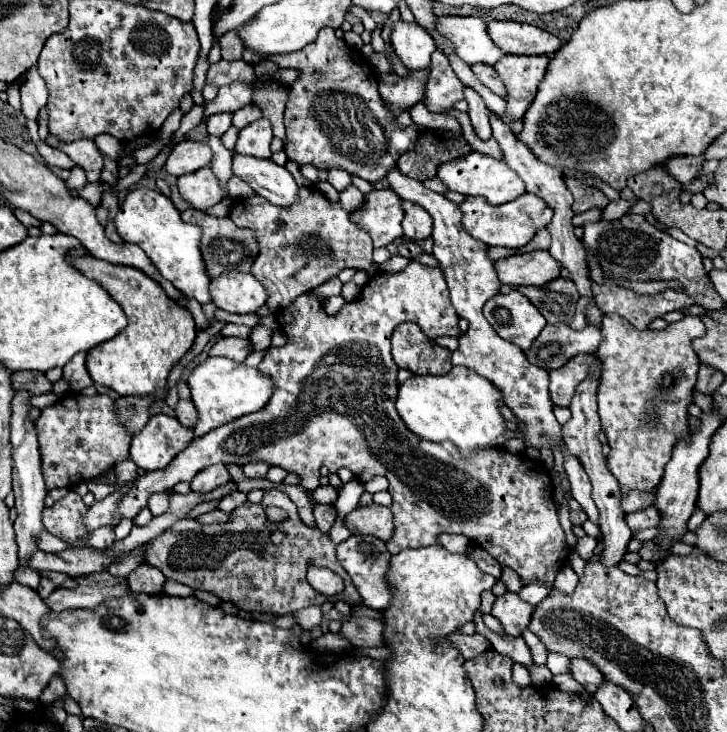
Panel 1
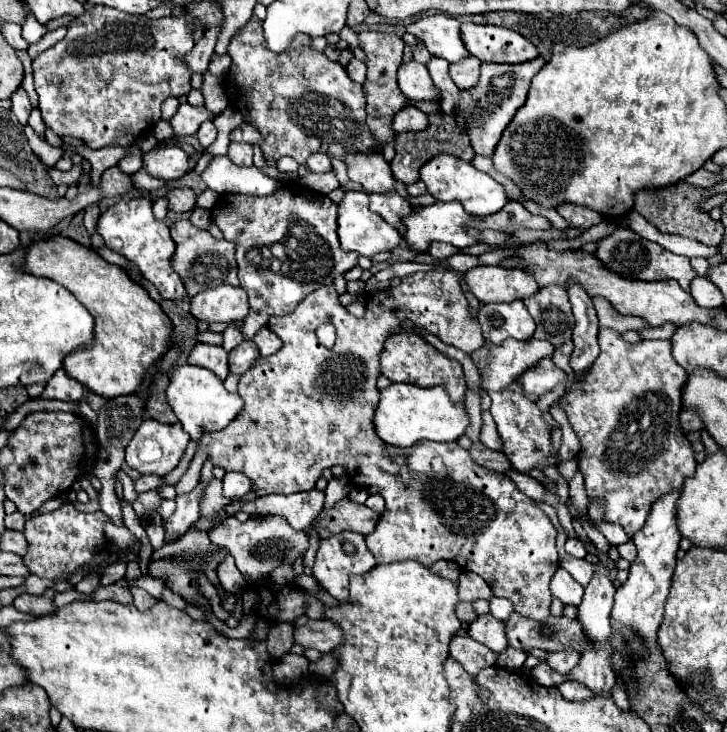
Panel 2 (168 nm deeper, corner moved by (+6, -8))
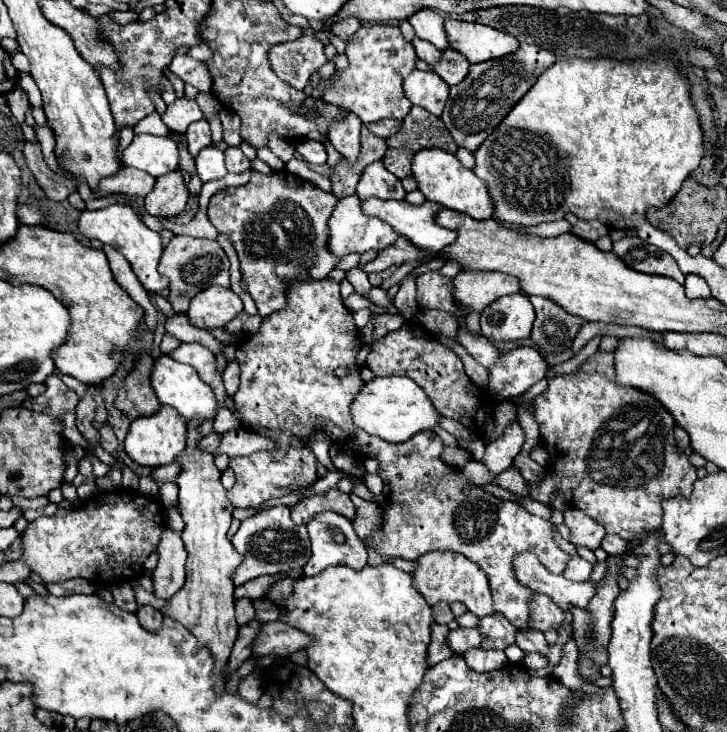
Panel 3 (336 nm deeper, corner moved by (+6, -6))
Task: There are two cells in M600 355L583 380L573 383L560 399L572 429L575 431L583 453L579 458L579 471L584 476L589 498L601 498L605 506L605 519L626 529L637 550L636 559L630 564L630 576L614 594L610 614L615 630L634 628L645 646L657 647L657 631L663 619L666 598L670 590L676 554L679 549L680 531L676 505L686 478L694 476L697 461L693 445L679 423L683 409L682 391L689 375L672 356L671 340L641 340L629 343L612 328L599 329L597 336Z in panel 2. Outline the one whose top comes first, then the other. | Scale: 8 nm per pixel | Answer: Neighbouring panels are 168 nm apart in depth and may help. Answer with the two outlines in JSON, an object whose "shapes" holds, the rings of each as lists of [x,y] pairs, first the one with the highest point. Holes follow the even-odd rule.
{"shapes":[[[[612,328],[599,329],[597,339],[600,355],[585,378],[573,383],[560,404],[582,447],[579,471],[584,476],[587,495],[601,498],[607,522],[619,524],[628,536],[634,536],[645,524],[654,502],[665,493],[681,490],[686,478],[694,476],[697,461],[693,445],[679,423],[682,391],[689,373],[672,356],[671,340],[629,343]]],[[[674,490],[657,499],[642,529],[631,536],[637,556],[630,564],[628,580],[614,594],[614,605],[610,614],[611,624],[615,630],[634,628],[645,646],[651,648],[657,647],[657,631],[663,619],[666,598],[677,563],[676,551],[682,539],[676,516],[676,505],[680,495],[681,490]]]]}

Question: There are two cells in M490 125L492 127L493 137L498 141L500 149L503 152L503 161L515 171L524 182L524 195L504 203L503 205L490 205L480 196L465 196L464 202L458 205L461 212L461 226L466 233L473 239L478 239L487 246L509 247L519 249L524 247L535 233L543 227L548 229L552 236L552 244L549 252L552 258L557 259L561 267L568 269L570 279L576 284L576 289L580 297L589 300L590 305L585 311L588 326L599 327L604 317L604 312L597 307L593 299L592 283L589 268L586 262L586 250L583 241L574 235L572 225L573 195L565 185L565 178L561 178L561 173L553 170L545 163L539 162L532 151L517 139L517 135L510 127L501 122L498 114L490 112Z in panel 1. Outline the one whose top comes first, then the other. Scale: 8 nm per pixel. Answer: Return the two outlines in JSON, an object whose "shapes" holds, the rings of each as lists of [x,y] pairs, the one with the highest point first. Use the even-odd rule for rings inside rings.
{"shapes":[[[[490,112],[489,116],[490,125],[492,127],[493,137],[498,141],[500,149],[503,152],[503,161],[515,171],[520,179],[524,182],[525,191],[533,193],[544,200],[544,203],[553,211],[553,217],[550,224],[545,227],[552,236],[552,244],[550,245],[549,252],[552,258],[557,259],[561,267],[568,269],[570,279],[576,284],[576,289],[580,294],[580,297],[584,297],[589,300],[590,305],[585,311],[586,321],[588,326],[599,327],[604,317],[604,312],[597,307],[597,303],[593,299],[592,283],[589,268],[586,262],[586,250],[583,241],[578,239],[574,235],[574,228],[572,225],[572,218],[574,217],[573,211],[573,195],[565,185],[565,178],[561,178],[561,173],[557,170],[553,170],[550,166],[545,166],[545,163],[539,162],[532,151],[529,151],[528,147],[521,143],[517,139],[517,135],[510,127],[505,126],[504,122],[501,122],[498,114]]],[[[529,192],[503,205],[490,205],[480,196],[465,196],[464,202],[458,208],[461,212],[461,226],[473,239],[478,239],[487,246],[512,249],[524,247],[538,230],[550,224],[553,217],[552,209],[544,200]]]]}

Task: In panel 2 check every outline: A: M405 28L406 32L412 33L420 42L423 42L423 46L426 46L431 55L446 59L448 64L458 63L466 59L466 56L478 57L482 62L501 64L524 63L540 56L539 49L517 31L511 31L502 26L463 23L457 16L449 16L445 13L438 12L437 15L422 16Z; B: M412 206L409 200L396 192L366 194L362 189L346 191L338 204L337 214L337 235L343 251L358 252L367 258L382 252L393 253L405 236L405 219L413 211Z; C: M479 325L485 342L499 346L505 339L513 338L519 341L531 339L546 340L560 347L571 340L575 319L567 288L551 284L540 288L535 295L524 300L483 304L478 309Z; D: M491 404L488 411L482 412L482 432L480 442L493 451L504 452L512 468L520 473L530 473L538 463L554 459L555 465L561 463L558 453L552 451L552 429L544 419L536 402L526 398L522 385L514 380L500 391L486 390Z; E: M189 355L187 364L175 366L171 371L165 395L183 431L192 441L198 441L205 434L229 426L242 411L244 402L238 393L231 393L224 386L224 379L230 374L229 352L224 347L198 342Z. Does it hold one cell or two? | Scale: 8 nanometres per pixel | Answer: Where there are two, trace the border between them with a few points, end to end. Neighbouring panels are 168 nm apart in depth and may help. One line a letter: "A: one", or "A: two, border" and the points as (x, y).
A: two, border (463, 23), (460, 26), (461, 40), (470, 55)
B: two, border (368, 194), (369, 208), (391, 224), (403, 237)
C: two, border (523, 300), (525, 308), (534, 321), (535, 329), (533, 335)
D: two, border (489, 410), (500, 437), (503, 451)
E: two, border (187, 364), (204, 366), (223, 380)

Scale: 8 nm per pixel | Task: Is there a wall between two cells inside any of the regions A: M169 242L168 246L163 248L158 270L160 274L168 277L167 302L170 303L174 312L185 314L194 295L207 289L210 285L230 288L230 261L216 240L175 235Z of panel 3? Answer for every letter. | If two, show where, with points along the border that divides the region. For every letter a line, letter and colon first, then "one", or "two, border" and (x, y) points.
A: one

